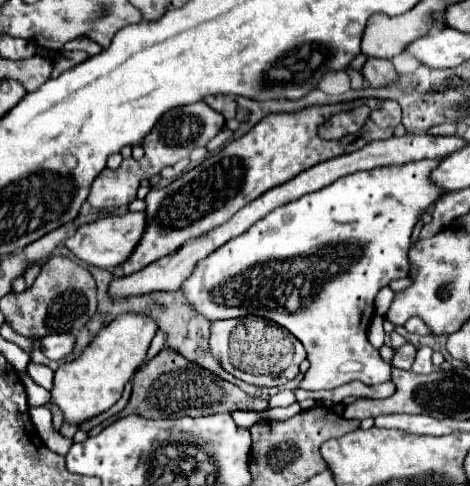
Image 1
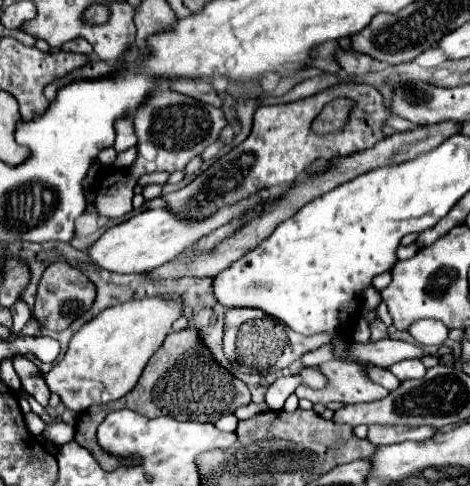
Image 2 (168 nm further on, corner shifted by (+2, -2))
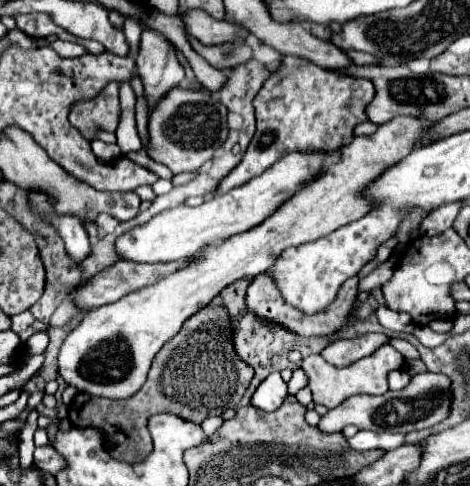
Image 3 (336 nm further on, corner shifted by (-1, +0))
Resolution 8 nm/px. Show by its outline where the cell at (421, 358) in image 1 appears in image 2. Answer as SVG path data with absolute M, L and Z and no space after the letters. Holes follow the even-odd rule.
M403 360L397 362L391 372L399 378L399 380L411 380L411 378L421 378L425 374L425 366L421 360Z

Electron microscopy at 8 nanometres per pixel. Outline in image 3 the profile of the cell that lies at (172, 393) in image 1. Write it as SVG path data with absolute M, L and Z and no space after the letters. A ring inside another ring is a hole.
M206 306L188 318L182 330L162 346L154 356L146 384L126 400L108 400L88 394L76 394L68 420L72 426L98 428L106 434L110 452L128 462L138 462L152 450L148 436L148 414L174 414L182 420L200 424L208 416L220 416L222 410L234 408L246 392L254 370L240 360L234 350L232 324L224 306Z

